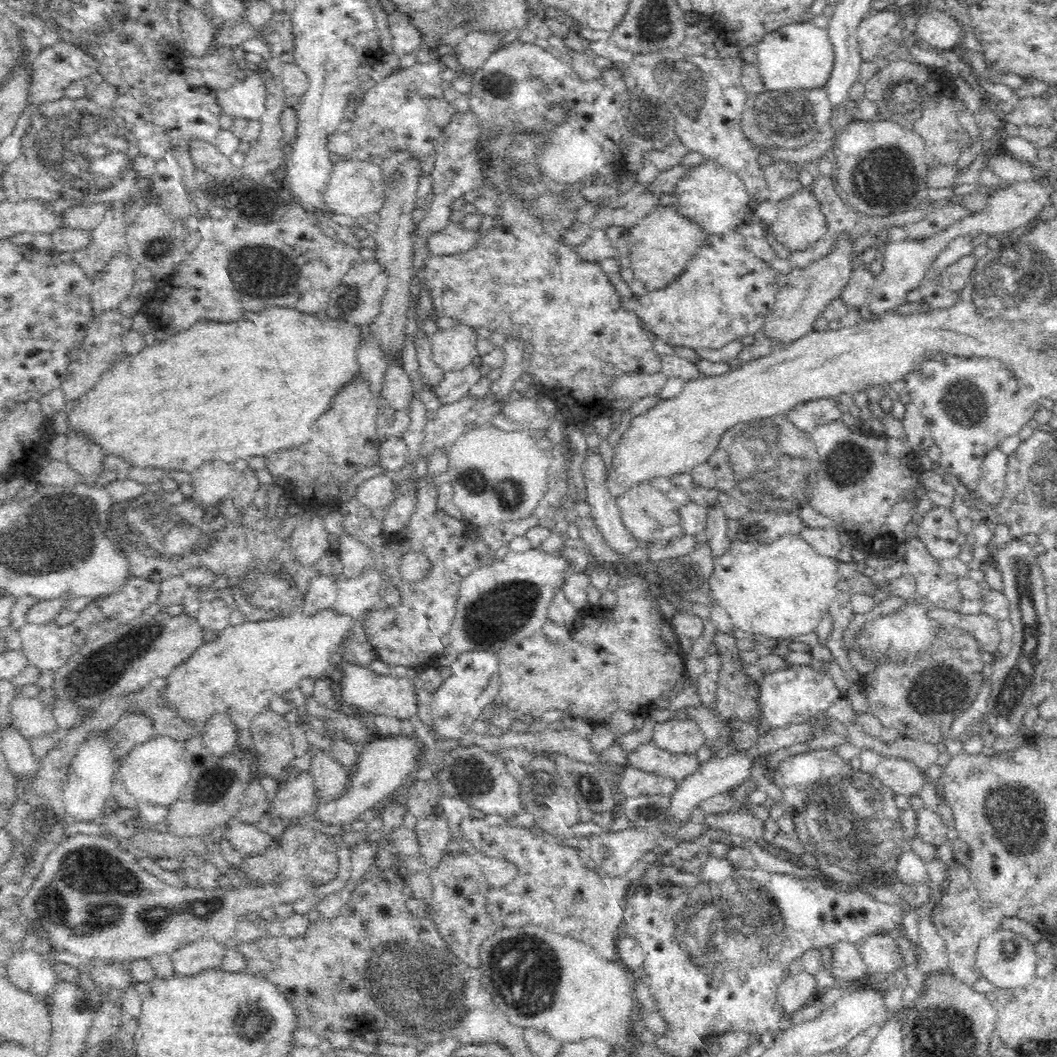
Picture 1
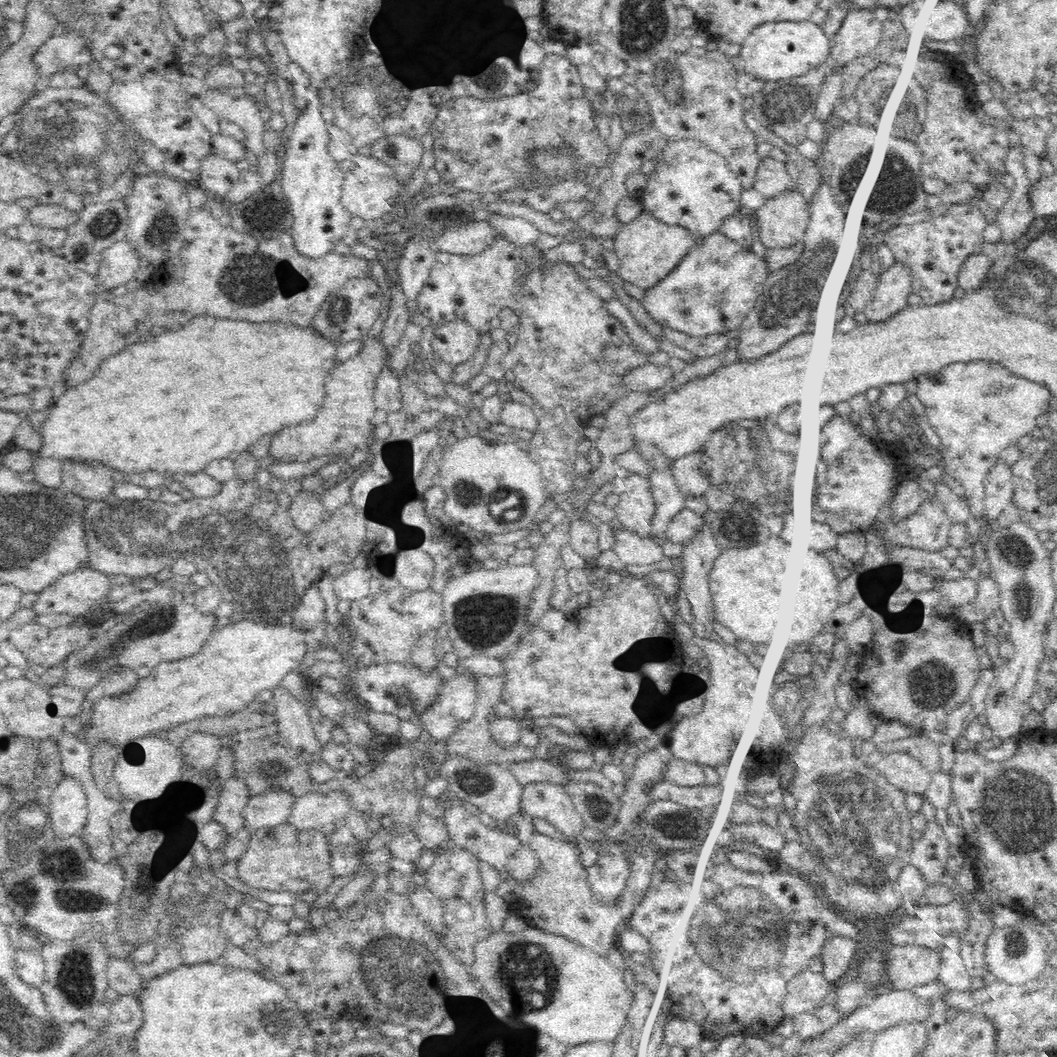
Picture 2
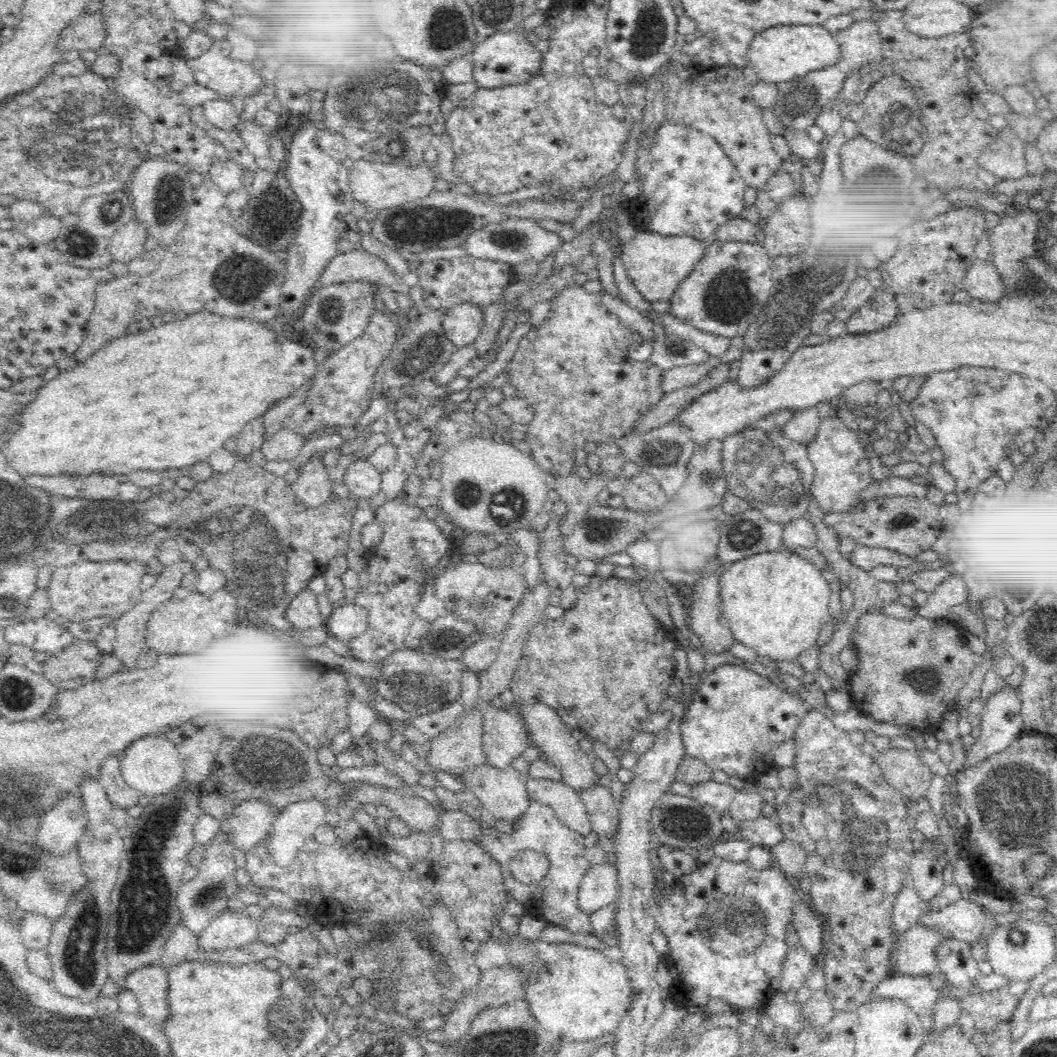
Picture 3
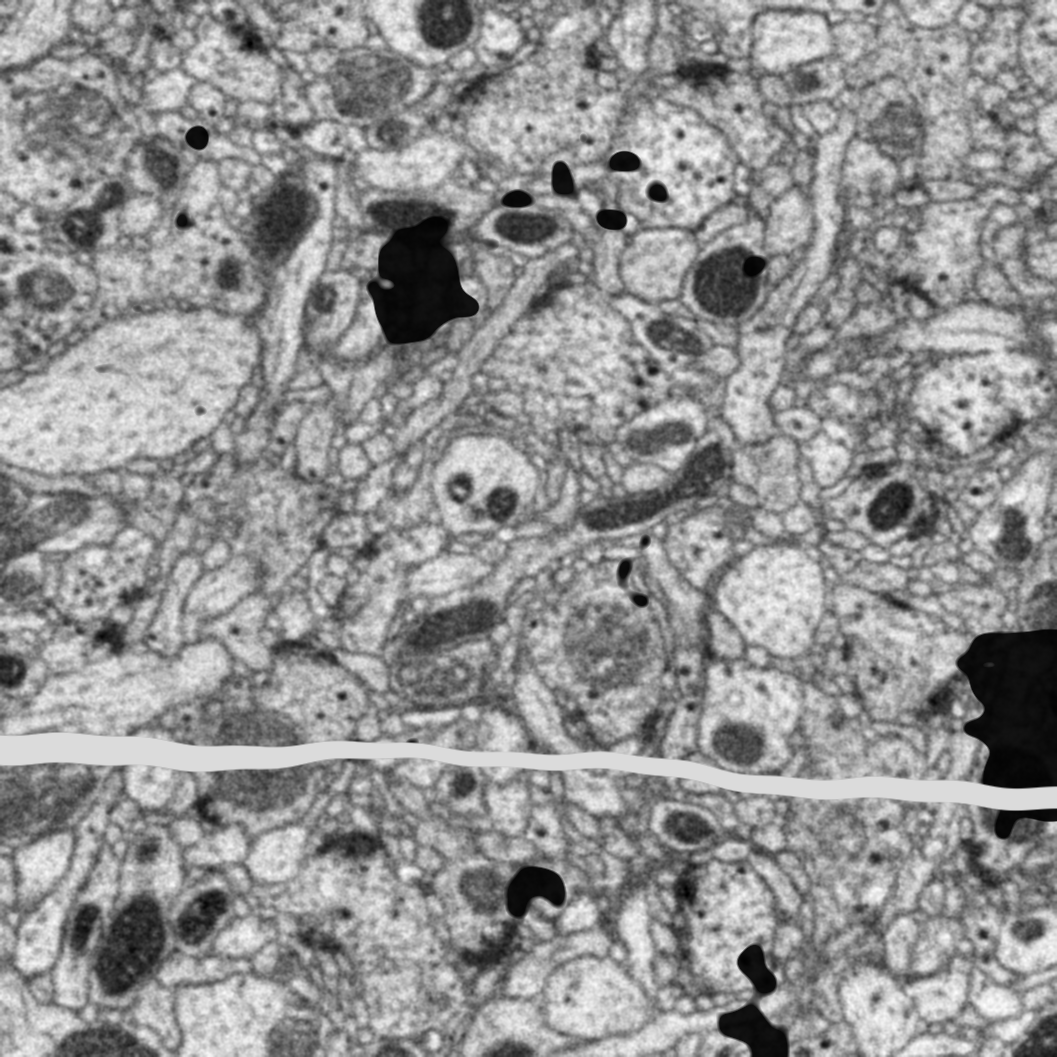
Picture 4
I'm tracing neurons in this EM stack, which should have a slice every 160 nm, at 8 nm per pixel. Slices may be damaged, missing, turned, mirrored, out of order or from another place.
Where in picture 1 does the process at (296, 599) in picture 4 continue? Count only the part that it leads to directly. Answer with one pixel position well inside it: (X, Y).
(321, 595)

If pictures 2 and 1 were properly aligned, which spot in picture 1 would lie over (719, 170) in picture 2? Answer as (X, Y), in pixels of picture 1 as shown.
(727, 172)

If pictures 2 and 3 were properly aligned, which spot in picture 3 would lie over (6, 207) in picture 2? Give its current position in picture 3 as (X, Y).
(9, 204)

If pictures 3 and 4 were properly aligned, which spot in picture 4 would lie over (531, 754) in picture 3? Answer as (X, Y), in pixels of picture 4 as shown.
(531, 747)

